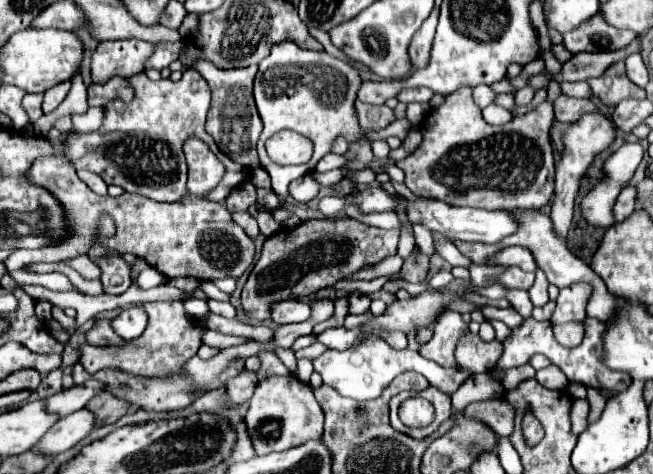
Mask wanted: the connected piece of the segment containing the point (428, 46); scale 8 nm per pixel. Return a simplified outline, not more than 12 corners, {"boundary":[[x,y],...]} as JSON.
{"boundary":[[438,10],[412,38],[410,52],[414,70],[430,62]]}

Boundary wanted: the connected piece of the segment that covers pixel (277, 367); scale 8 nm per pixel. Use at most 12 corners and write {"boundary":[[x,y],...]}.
{"boundary":[[276,354],[260,356],[258,380],[272,376],[290,376],[290,370]]}

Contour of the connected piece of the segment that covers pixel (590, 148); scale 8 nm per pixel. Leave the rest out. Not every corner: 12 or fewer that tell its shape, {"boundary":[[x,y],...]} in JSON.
{"boundary":[[584,114],[562,136],[552,214],[562,238],[594,158],[614,144],[616,126]]}

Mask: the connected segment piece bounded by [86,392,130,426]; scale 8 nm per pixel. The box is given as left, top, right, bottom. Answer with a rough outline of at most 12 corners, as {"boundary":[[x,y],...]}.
{"boundary":[[110,392],[86,404],[98,416],[98,426],[112,424],[128,412],[130,404]]}

